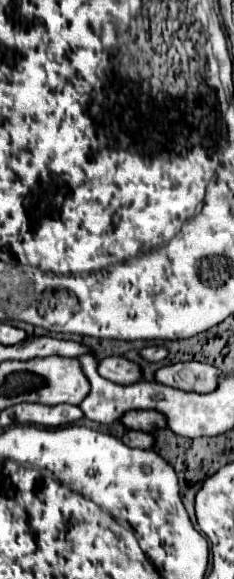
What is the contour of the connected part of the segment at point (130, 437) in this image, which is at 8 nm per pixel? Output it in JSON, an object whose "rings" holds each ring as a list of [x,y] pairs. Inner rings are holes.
{"rings":[[[128,430],[124,436],[122,436],[122,442],[126,446],[132,446],[132,448],[152,448],[152,436],[146,434],[146,432],[136,432],[136,430]]]}

